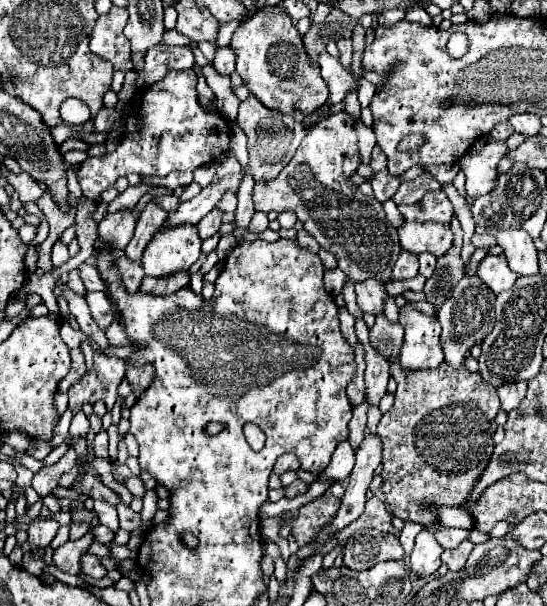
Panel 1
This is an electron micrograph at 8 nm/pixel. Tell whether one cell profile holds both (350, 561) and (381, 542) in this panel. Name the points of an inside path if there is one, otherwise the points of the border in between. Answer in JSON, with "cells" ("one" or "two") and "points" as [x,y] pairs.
{"cells":"one","points":[[351,562],[359,557]]}

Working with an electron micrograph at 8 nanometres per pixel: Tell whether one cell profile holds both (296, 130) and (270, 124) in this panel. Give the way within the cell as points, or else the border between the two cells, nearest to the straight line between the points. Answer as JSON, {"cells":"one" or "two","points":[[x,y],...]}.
{"cells":"one","points":[[297,135],[291,148]]}

